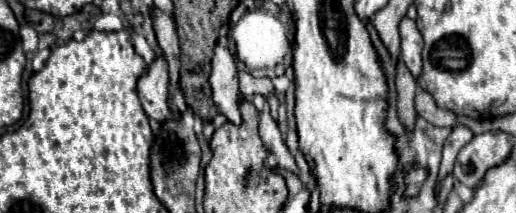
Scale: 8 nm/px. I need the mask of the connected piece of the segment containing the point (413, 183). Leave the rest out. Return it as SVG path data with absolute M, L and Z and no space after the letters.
M416 167L414 171L410 171L410 175L406 177L406 183L408 183L408 189L406 189L406 195L416 195L418 193L418 189L420 189L420 185L422 185L422 181L426 179L426 171L424 169L420 169L420 167Z

